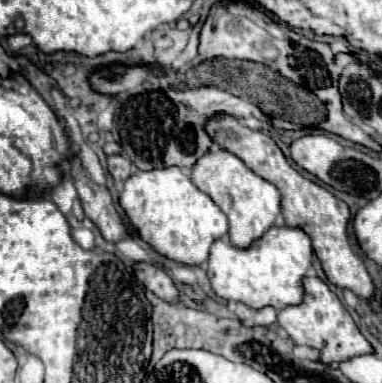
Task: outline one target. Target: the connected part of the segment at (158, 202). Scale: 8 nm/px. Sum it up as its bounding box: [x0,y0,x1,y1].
[119,166,227,266]

